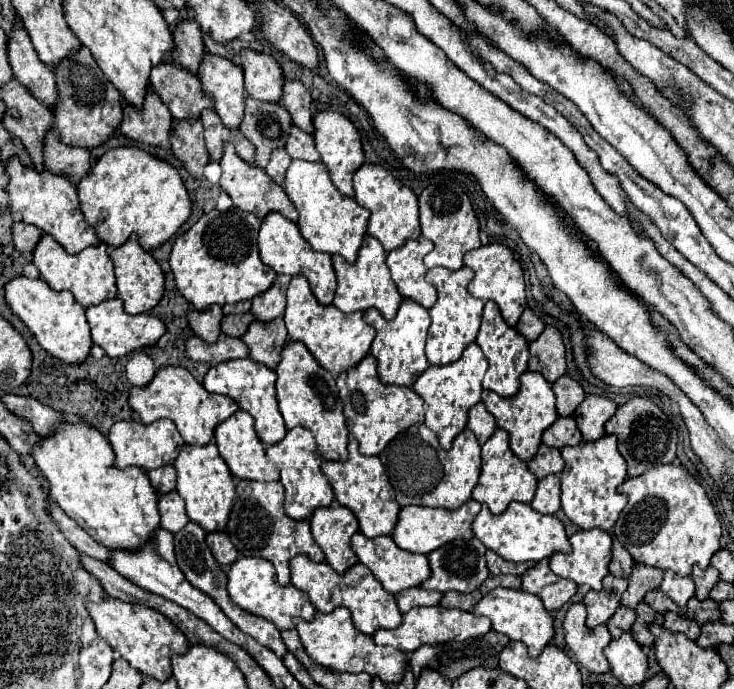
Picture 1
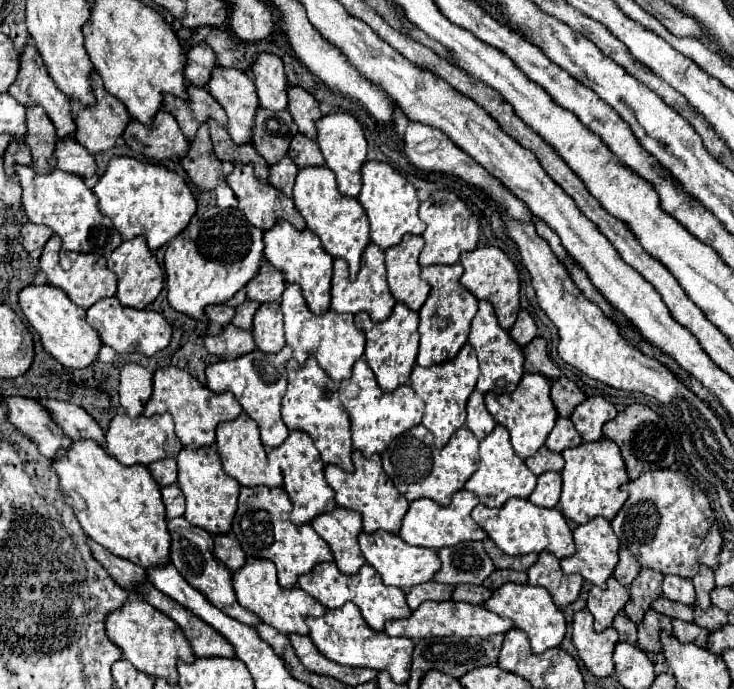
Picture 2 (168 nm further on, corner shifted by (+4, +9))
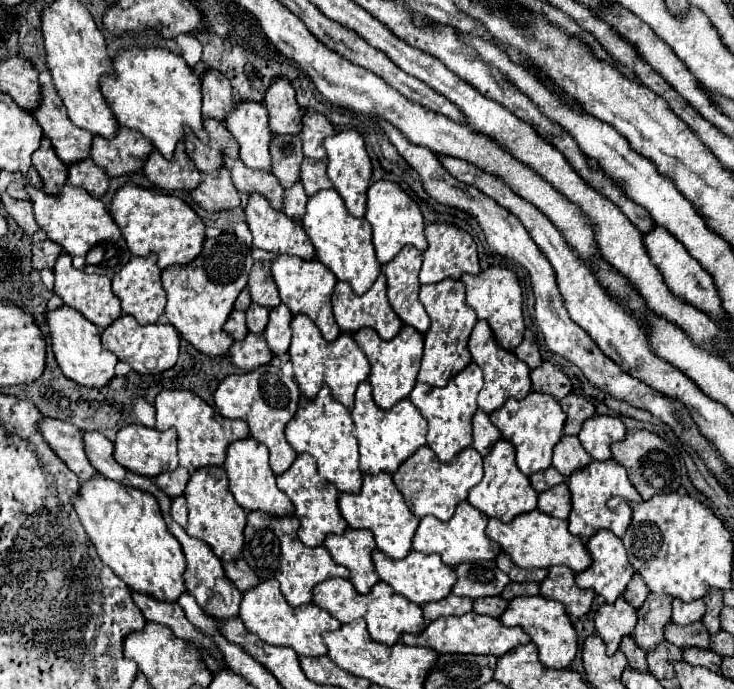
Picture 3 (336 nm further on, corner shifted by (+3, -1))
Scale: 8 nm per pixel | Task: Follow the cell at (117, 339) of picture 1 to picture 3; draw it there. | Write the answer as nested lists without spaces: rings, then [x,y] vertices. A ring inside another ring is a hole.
[[[121,315],[101,333],[101,343],[105,349],[117,355],[119,361],[129,363],[137,373],[157,374],[175,365],[179,355],[179,333],[169,323],[139,325],[131,315]],[[141,369],[141,371],[139,371]]]

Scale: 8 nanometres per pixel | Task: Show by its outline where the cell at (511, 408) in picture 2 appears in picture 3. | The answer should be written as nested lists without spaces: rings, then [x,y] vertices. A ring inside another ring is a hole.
[[[531,391],[521,401],[507,399],[507,403],[501,409],[493,411],[489,417],[491,417],[491,423],[501,431],[505,441],[513,443],[517,465],[527,477],[551,465],[551,449],[561,439],[563,423],[565,423],[565,413],[561,411],[559,403],[551,395]]]

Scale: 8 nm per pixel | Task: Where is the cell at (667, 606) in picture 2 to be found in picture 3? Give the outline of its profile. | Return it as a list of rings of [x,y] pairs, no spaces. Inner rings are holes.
[[[695,621],[691,625],[667,623],[665,639],[677,647],[701,647],[701,649],[709,647],[709,633],[701,621]]]

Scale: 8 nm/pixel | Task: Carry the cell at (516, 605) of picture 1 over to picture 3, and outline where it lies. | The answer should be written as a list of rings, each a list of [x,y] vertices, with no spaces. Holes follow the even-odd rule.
[[[515,597],[509,601],[507,609],[499,617],[503,625],[521,625],[523,631],[539,649],[539,661],[551,669],[565,669],[575,659],[577,653],[577,633],[565,613],[565,607],[557,601],[537,597]]]

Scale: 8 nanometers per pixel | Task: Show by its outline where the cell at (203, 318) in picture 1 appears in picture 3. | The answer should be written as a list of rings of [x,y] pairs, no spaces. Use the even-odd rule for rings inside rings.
[[[233,311],[223,325],[223,331],[227,331],[227,335],[233,335],[233,339],[243,339],[247,335],[245,313],[243,311]]]

